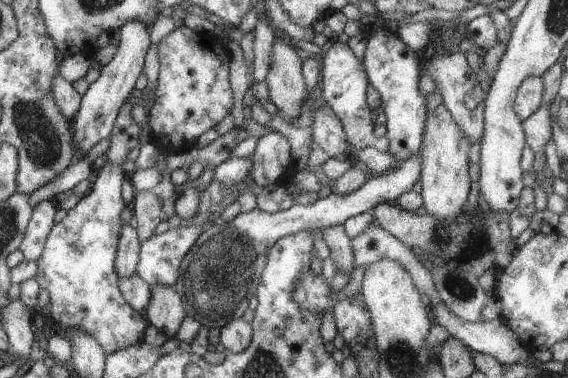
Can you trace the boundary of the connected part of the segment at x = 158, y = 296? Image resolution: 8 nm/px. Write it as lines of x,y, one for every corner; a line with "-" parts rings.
155,285
147,308
146,319
151,325
163,329
168,338
175,337
183,319
187,316
182,296
169,285

